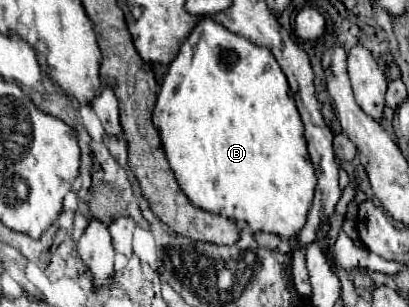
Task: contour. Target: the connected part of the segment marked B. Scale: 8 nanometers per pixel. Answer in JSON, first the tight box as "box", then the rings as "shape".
{"box":[153,17,317,239],"shape":[[[209,17],[201,19],[197,23],[197,27],[191,31],[191,35],[187,37],[187,41],[181,45],[173,63],[169,65],[169,71],[167,71],[167,75],[161,83],[159,95],[157,95],[157,105],[153,111],[153,123],[159,129],[161,143],[163,143],[165,155],[169,159],[169,165],[175,173],[175,179],[195,207],[205,209],[205,211],[215,213],[215,215],[223,215],[223,217],[233,219],[233,221],[245,221],[253,231],[275,233],[281,239],[293,239],[303,229],[303,225],[307,221],[307,213],[309,213],[311,203],[313,203],[317,175],[315,175],[315,167],[313,167],[309,153],[307,153],[307,141],[303,137],[303,123],[301,123],[299,111],[295,107],[295,99],[291,95],[291,89],[287,85],[287,77],[267,47],[253,45],[251,41],[227,31],[223,25],[215,23]]]}

